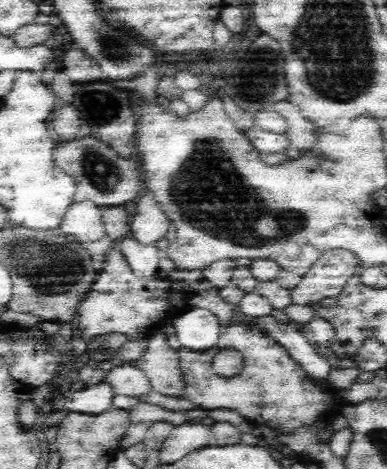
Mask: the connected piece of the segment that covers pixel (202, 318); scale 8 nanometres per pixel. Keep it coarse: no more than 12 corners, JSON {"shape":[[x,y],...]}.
{"shape":[[205,308],[171,316],[181,348],[203,352],[219,340]]}

